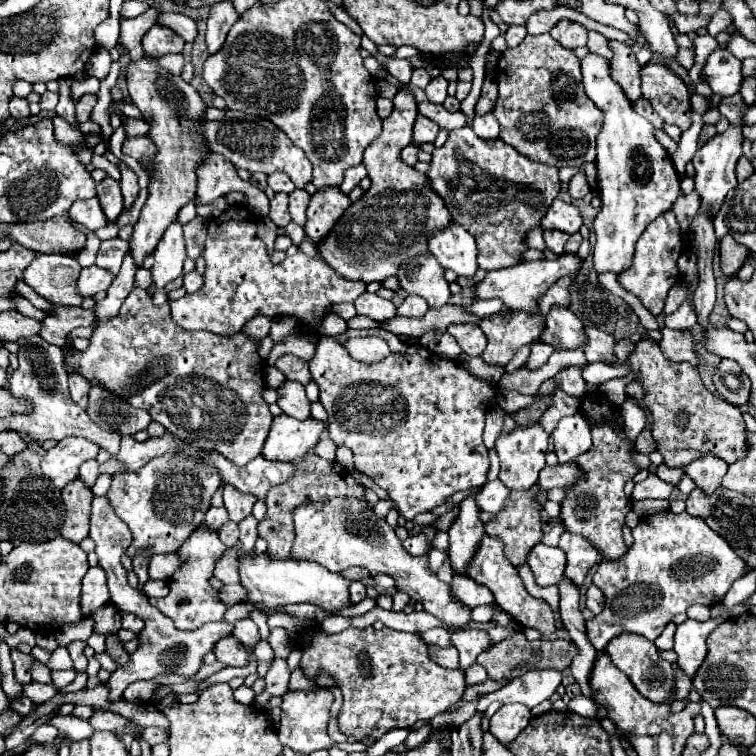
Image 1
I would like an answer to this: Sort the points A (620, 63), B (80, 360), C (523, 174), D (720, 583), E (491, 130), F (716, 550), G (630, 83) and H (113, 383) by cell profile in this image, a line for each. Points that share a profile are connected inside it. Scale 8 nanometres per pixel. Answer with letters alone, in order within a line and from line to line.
A G
B H
C
D F
E

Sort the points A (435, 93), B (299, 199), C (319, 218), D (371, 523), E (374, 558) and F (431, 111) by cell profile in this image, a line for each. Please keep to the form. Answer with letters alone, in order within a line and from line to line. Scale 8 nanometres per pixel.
A
B
C
D E
F

